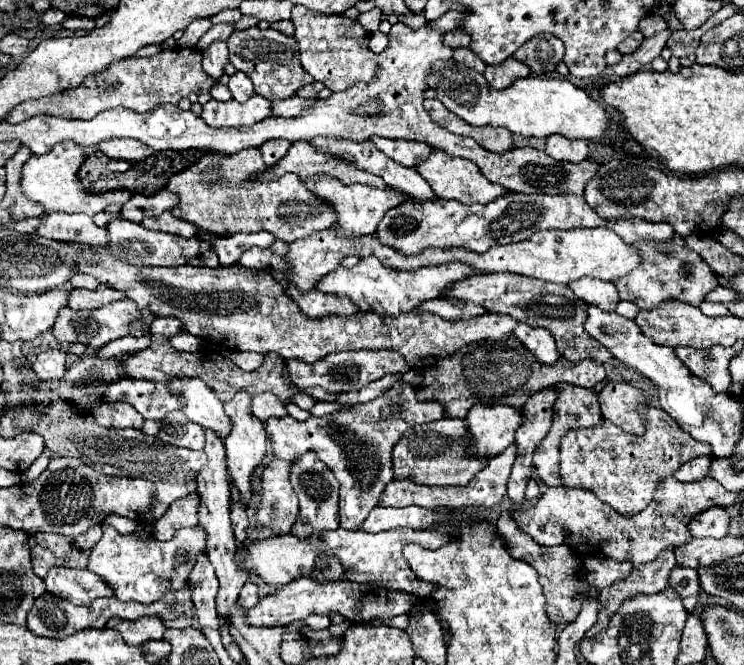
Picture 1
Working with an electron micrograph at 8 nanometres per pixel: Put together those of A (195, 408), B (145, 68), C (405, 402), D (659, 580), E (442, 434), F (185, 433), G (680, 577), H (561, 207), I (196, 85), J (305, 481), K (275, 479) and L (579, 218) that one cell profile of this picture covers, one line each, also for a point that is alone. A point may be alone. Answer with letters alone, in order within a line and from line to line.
A
B I
C
D
E
F
G
H L
J
K

